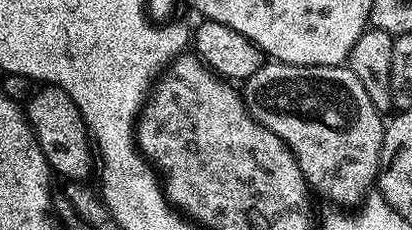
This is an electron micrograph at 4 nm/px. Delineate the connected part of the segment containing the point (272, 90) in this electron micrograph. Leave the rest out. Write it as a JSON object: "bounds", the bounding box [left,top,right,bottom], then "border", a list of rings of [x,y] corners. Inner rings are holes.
{"bounds":[243,62,385,206],"border":[[[265,62],[251,78],[243,81],[243,99],[245,108],[271,134],[275,134],[291,150],[295,162],[299,162],[299,170],[303,174],[306,184],[314,193],[326,196],[329,200],[334,200],[337,206],[353,206],[365,199],[374,187],[377,173],[381,167],[381,143],[385,137],[385,124],[383,123],[382,113],[378,112],[377,107],[367,98],[367,90],[363,90],[363,82],[355,78],[355,74],[347,66],[299,66],[298,64],[278,64],[276,62]]]}

